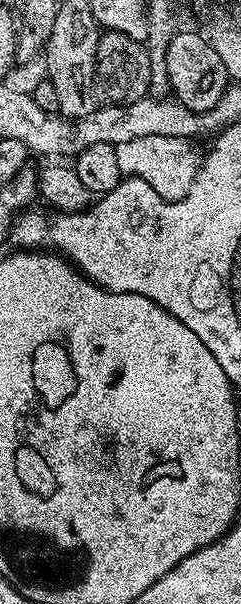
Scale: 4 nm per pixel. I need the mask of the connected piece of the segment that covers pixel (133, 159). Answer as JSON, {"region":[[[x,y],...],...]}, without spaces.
{"region":[[[149,135],[147,137],[133,137],[133,141],[115,144],[117,166],[121,168],[124,177],[149,181],[153,189],[161,198],[169,203],[176,203],[183,199],[193,189],[193,181],[199,172],[201,151],[190,139],[181,137],[167,137],[165,135]]]}

